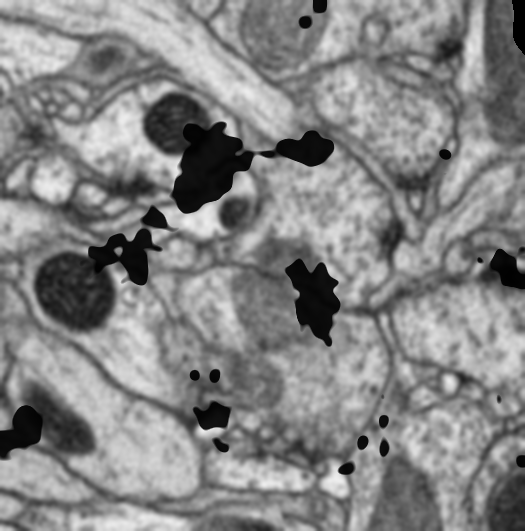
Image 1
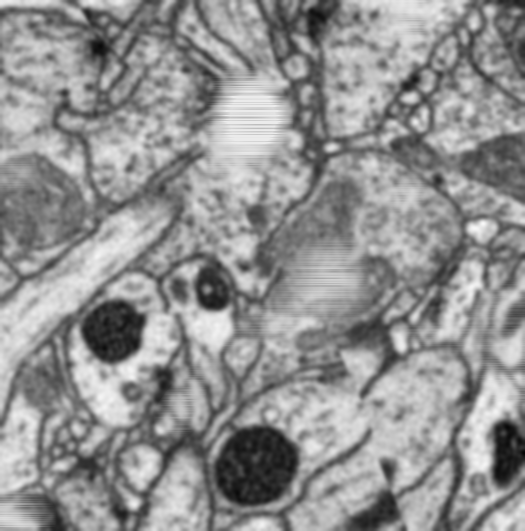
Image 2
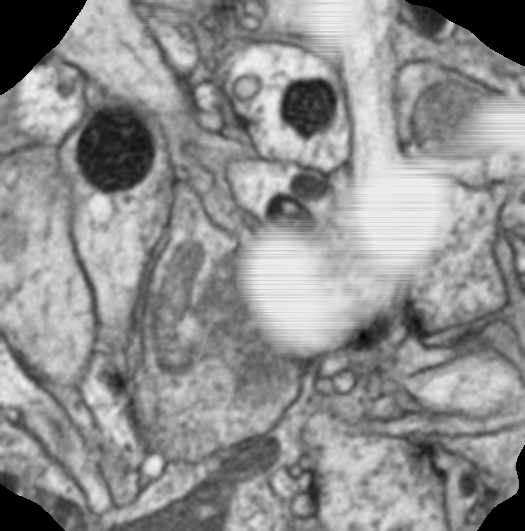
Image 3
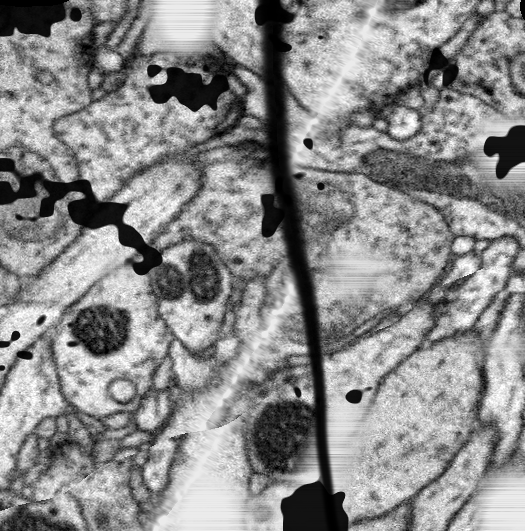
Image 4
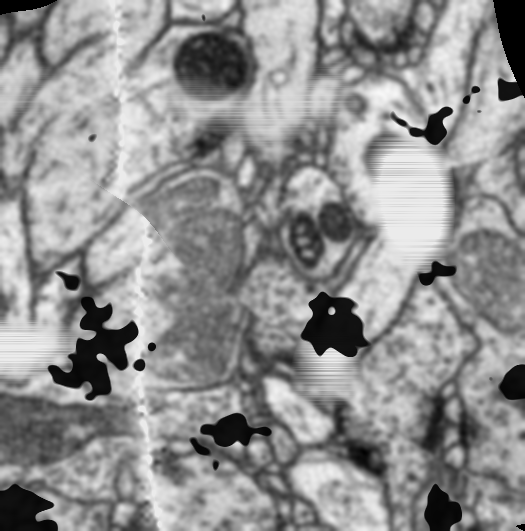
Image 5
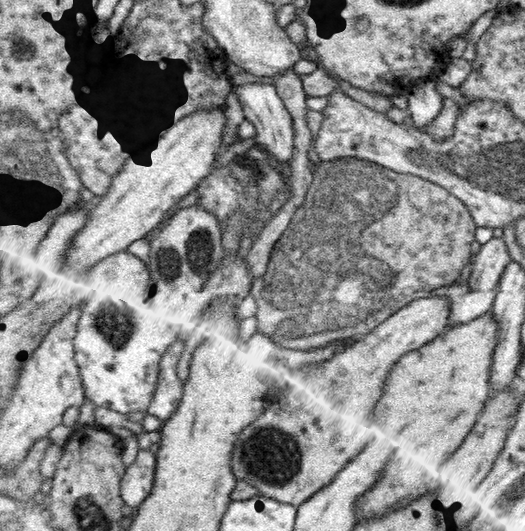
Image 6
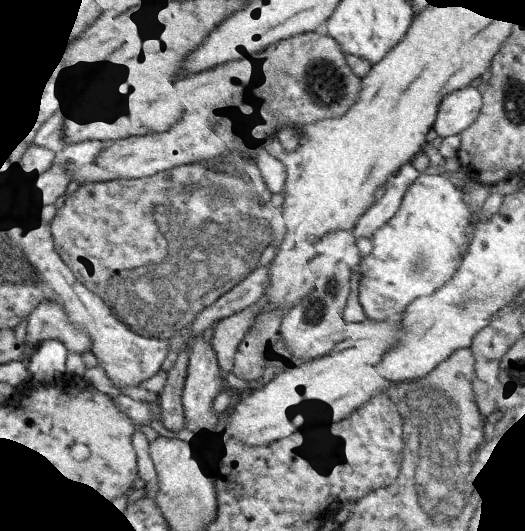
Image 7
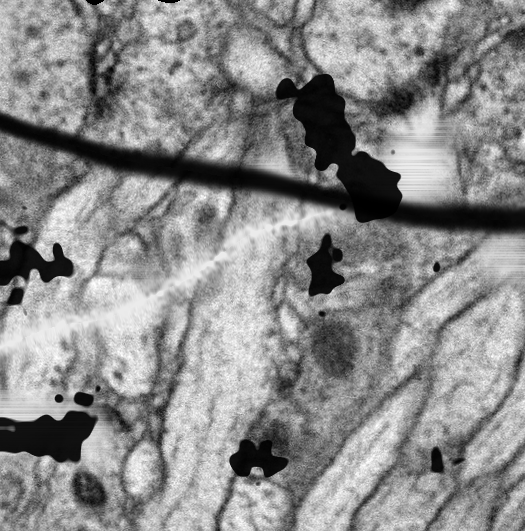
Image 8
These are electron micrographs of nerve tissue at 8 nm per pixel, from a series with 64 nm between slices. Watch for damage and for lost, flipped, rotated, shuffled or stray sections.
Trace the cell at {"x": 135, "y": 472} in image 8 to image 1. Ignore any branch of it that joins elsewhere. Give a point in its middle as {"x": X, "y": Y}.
{"x": 54, "y": 177}

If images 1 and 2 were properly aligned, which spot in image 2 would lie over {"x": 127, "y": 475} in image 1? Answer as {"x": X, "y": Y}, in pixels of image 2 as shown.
{"x": 429, "y": 432}

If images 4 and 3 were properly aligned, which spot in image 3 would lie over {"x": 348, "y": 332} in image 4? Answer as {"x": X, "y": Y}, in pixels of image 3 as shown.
{"x": 145, "y": 325}

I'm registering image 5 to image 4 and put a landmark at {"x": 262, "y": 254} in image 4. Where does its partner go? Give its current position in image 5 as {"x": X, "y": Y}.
{"x": 258, "y": 266}

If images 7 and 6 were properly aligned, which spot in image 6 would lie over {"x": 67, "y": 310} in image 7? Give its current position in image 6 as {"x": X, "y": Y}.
{"x": 428, "y": 150}

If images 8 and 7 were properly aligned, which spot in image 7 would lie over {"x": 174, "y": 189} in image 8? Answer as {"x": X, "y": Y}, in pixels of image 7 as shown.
{"x": 332, "y": 351}

